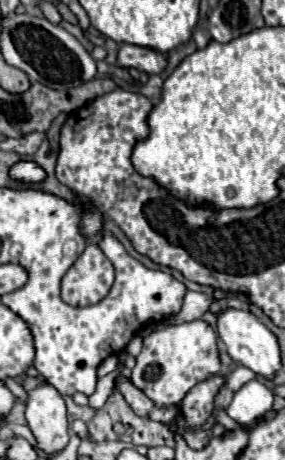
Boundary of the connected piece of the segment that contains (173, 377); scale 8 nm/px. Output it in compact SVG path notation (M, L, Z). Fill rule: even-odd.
M198 319L182 325L160 325L144 337L144 347L132 369L132 383L144 391L154 405L170 407L180 403L190 387L220 373L220 369L222 365L218 357L216 333L206 321Z

